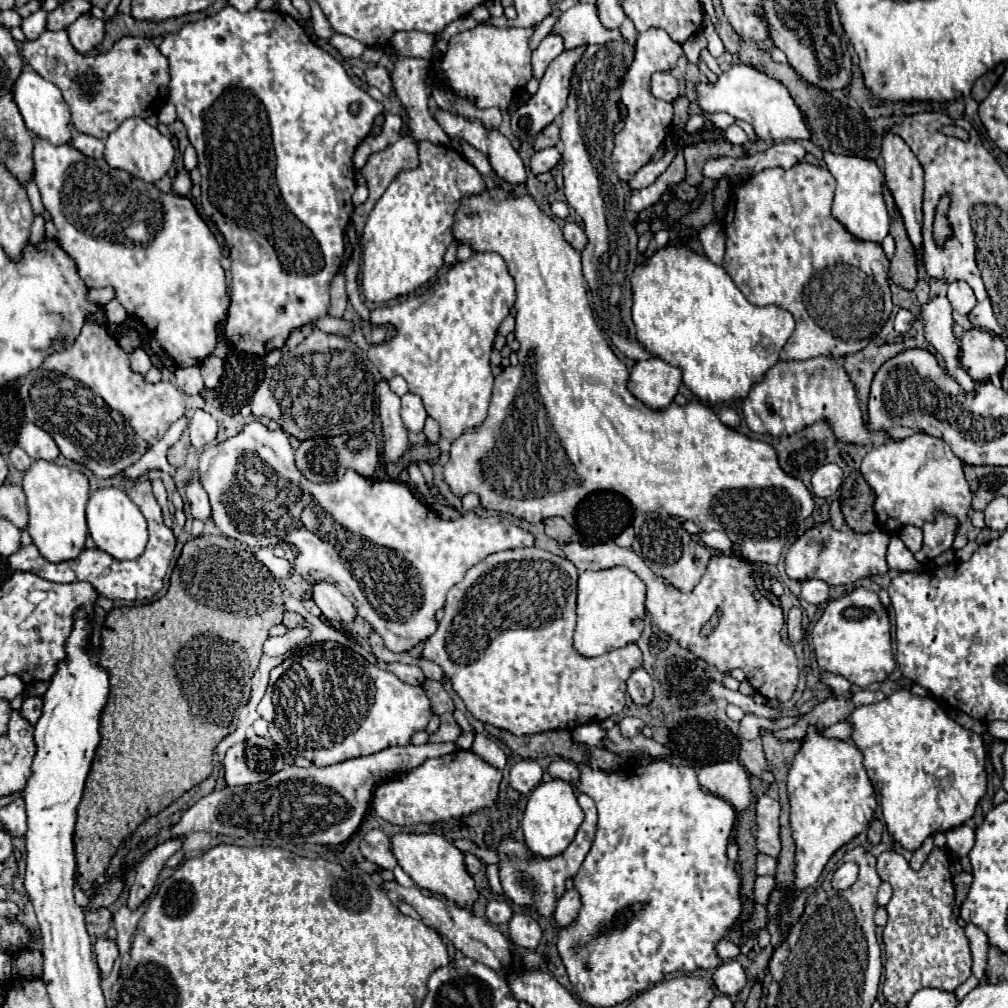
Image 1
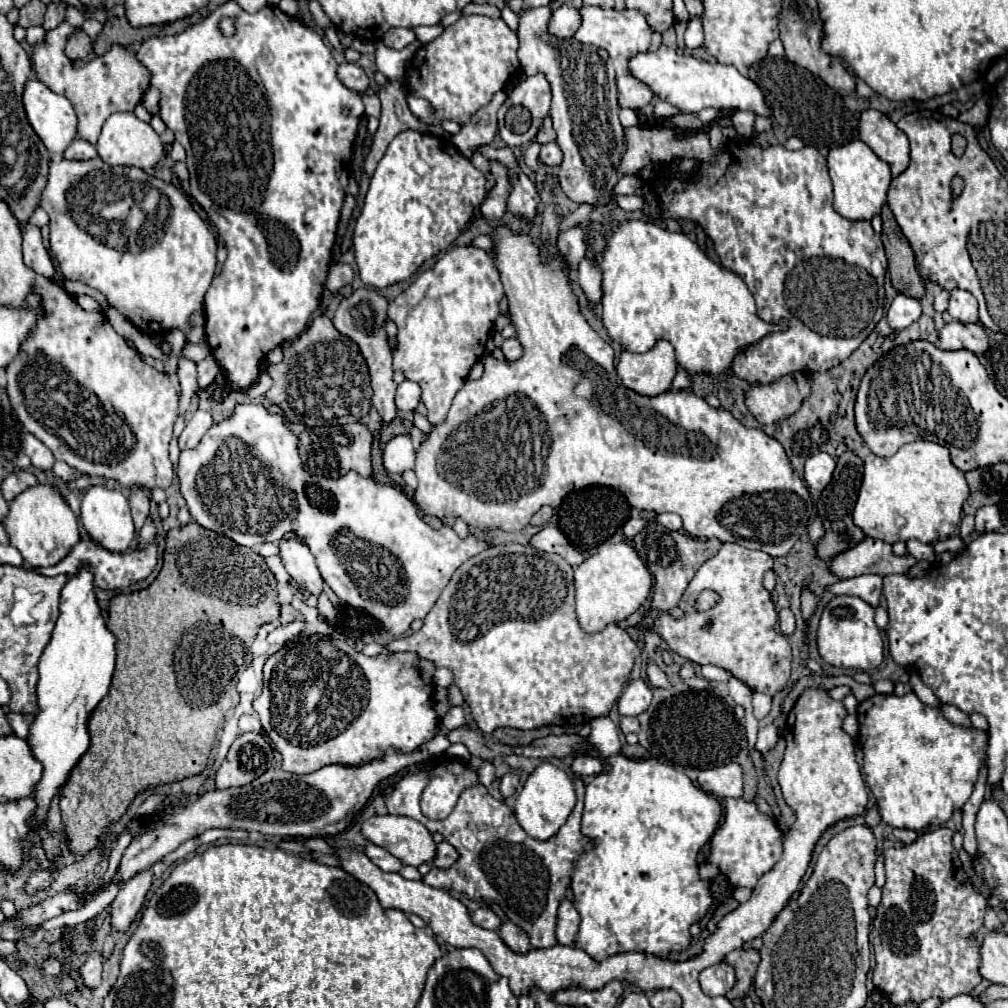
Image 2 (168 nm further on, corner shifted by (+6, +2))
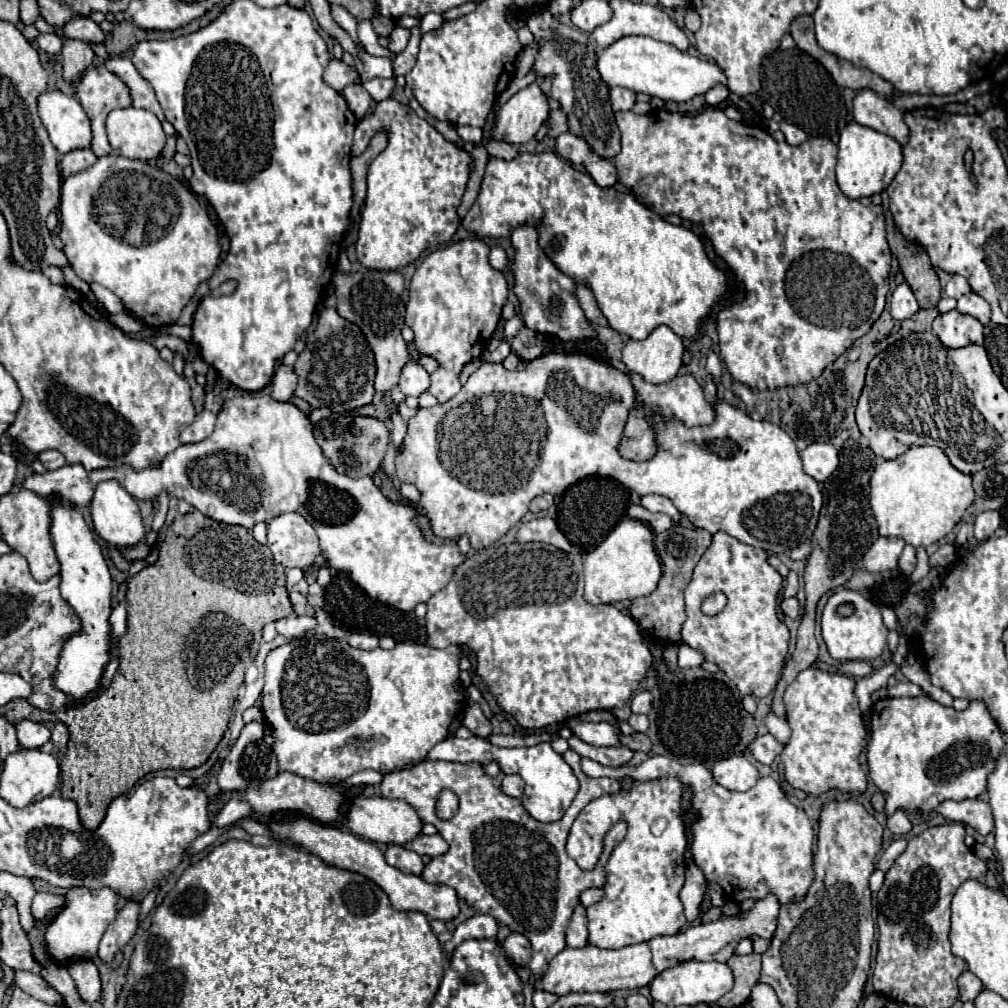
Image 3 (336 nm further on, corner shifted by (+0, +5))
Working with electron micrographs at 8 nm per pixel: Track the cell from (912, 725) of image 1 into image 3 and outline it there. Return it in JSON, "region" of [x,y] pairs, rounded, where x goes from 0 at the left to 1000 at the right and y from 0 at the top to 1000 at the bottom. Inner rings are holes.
{"region":[[[880,691],[880,693],[874,693],[866,699],[864,703],[864,733],[862,733],[862,739],[860,739],[860,753],[862,753],[862,769],[866,773],[866,777],[876,785],[880,787],[880,795],[878,795],[878,809],[884,811],[890,803],[900,803],[900,805],[916,805],[916,807],[922,807],[926,803],[930,803],[930,799],[938,793],[945,793],[945,795],[955,795],[955,793],[969,793],[973,787],[979,785],[979,769],[987,763],[987,755],[991,753],[991,749],[997,745],[997,729],[995,725],[991,723],[991,719],[987,717],[985,709],[981,707],[979,699],[973,695],[973,693],[967,693],[961,697],[961,701],[957,705],[947,705],[943,701],[938,701],[922,691],[908,691],[908,693],[886,693],[886,691]]]}

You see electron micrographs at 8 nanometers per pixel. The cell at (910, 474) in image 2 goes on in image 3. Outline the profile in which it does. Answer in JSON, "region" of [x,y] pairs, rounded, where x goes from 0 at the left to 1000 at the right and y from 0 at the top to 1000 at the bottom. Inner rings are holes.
{"region":[[[904,443],[894,453],[884,457],[872,457],[864,473],[864,505],[872,521],[872,531],[894,533],[906,543],[922,543],[934,537],[953,517],[957,505],[967,497],[963,473],[949,467],[932,443]]]}

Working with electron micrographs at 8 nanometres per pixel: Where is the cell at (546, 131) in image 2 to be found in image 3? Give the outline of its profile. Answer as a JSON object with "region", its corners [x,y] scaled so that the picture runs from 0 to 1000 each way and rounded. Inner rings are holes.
{"region":[[[549,104],[547,114],[545,114],[545,136],[553,136],[564,128],[563,114],[555,104]]]}

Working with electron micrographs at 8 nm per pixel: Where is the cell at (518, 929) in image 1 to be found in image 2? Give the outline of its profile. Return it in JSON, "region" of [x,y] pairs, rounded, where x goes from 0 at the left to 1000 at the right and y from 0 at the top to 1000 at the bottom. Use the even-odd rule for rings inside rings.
{"region":[[[499,915],[495,921],[495,927],[499,931],[499,935],[509,942],[509,944],[523,944],[527,940],[525,937],[525,929],[521,927],[521,923],[517,923],[513,917],[509,915]]]}

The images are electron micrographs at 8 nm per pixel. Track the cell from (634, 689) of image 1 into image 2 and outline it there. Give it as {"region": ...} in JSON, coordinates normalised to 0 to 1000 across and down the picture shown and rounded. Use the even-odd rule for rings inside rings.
{"region":[[[632,673],[622,679],[614,692],[614,710],[634,710],[646,698],[646,683],[640,675]]]}

